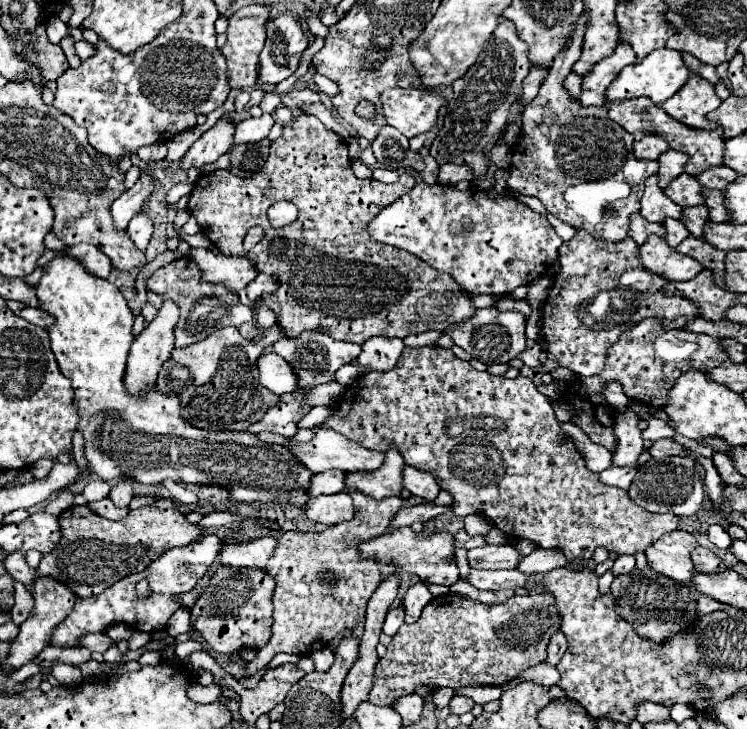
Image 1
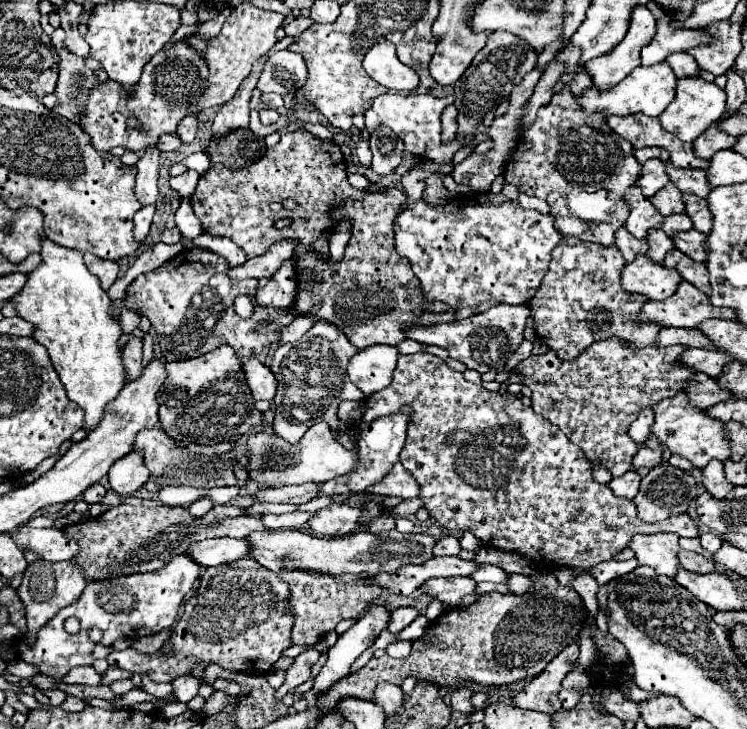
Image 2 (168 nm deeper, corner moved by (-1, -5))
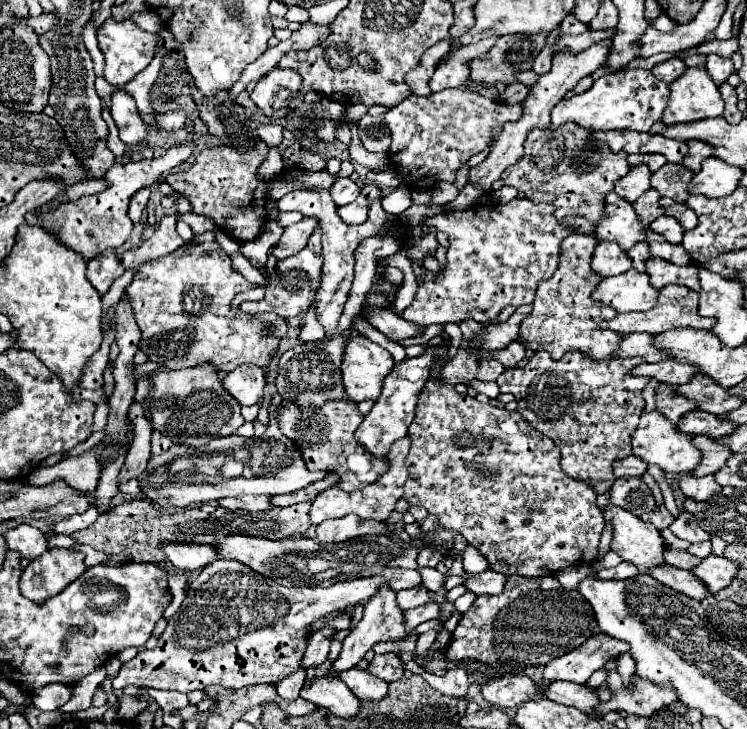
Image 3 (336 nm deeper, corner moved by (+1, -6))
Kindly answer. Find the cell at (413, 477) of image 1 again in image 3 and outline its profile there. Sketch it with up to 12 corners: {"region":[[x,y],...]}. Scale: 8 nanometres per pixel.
{"region":[[348,400],[278,406],[280,430],[310,470],[346,492],[388,462],[354,440],[364,416]]}

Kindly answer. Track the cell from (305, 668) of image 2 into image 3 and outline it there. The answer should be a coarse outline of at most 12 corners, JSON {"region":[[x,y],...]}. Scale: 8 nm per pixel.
{"region":[[322,626],[308,640],[300,668],[308,670],[328,658],[330,636]]}

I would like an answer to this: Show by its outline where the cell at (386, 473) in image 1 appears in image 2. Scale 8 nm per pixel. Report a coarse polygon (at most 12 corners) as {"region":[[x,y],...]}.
{"region":[[410,407],[360,425],[358,461],[318,497],[364,493],[398,461]]}

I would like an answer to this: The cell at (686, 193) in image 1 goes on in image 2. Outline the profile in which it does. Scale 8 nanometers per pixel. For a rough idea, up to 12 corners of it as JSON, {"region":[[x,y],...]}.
{"region":[[674,183],[662,187],[650,203],[666,217],[684,213]]}

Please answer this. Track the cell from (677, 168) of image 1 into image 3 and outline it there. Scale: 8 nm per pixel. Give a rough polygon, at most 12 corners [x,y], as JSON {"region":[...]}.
{"region":[[634,166],[614,192],[630,202],[650,190],[652,172]]}

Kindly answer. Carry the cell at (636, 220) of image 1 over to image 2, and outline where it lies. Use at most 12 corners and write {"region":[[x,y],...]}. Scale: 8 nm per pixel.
{"region":[[624,227],[618,229],[614,247],[626,263],[636,255],[646,255],[646,241],[630,237]]}

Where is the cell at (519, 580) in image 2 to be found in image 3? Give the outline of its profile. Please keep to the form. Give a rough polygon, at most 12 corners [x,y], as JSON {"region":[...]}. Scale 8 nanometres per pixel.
{"region":[[484,570],[466,580],[474,594],[500,594],[506,576]]}

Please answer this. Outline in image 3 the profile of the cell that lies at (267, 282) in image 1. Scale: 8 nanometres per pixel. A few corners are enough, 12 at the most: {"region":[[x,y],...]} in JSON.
{"region":[[322,230],[276,264],[266,296],[248,314],[292,318],[320,288]]}

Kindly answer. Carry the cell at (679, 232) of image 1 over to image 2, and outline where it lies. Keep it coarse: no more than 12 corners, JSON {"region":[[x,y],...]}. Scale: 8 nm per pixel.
{"region":[[660,229],[646,235],[648,255],[660,263],[672,249],[670,237]]}

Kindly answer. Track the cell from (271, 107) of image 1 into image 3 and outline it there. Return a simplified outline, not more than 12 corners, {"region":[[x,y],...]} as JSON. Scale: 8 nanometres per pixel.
{"region":[[260,124],[258,134],[268,146],[282,142],[280,124]]}

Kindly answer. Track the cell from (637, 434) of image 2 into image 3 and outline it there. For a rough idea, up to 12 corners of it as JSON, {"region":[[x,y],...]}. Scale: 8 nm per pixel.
{"region":[[651,379],[642,390],[644,410],[654,410],[655,394],[660,383]]}

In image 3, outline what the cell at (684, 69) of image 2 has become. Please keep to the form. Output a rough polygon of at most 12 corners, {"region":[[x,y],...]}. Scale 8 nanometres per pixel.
{"region":[[670,58],[652,68],[656,78],[672,84],[686,72],[680,58]]}

